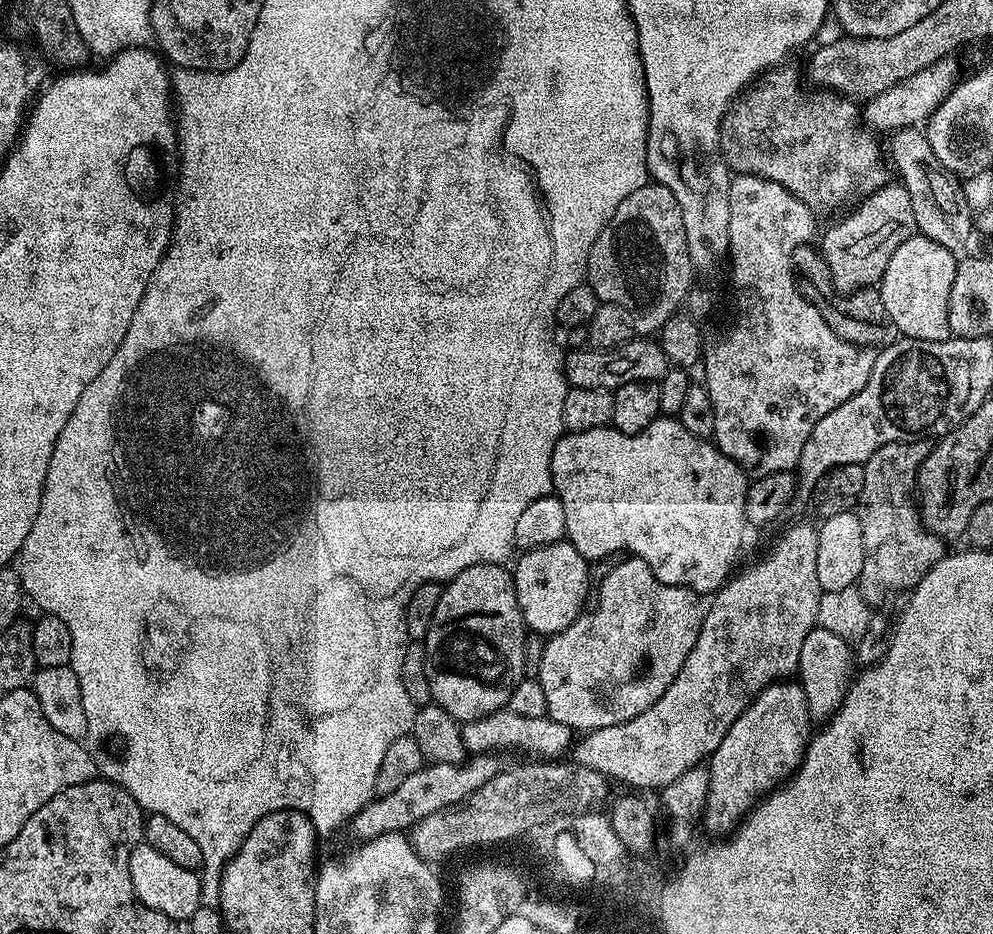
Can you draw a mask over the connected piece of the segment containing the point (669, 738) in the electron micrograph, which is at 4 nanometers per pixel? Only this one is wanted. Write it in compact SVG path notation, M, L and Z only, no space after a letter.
M792 524L776 541L772 544L772 549L761 558L757 564L752 564L749 568L744 568L735 573L724 585L720 591L711 597L712 605L707 605L704 621L700 627L698 634L698 642L694 646L694 650L690 650L690 654L686 658L686 662L682 666L682 670L678 670L678 674L674 678L674 682L670 682L670 686L666 690L666 694L662 694L662 698L658 698L658 702L654 702L654 706L650 706L646 710L642 710L642 714L638 714L634 718L630 718L630 722L622 722L618 726L606 726L599 728L593 732L583 733L584 740L575 745L574 756L575 763L581 768L589 768L598 774L608 777L609 781L620 784L629 784L627 786L632 790L640 790L636 788L656 788L655 790L663 790L670 782L674 782L674 778L682 778L682 774L686 774L686 770L697 767L701 762L707 761L715 752L716 747L722 742L722 738L726 738L726 734L730 730L730 726L734 726L734 722L744 713L750 706L750 702L758 695L766 686L775 684L776 681L791 677L797 671L799 666L799 655L801 653L802 642L806 639L806 634L816 627L816 619L818 618L818 602L821 598L821 590L818 586L818 531L815 527L811 528L808 524Z

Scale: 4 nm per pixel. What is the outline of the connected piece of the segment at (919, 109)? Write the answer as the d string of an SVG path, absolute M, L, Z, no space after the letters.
M952 58L938 60L930 66L926 66L926 70L918 70L918 74L898 82L890 90L872 97L863 105L863 123L869 129L875 130L877 133L886 132L885 134L900 128L914 128L923 125L958 83L954 61L955 59Z

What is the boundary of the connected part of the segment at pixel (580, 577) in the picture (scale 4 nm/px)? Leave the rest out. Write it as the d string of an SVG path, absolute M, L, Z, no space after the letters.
M567 539L527 549L512 572L524 627L545 638L556 636L585 611L584 599L590 585L590 564Z

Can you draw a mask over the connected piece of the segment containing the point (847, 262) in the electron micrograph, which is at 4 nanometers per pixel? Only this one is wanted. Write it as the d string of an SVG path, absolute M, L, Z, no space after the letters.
M889 182L867 193L860 205L845 220L840 220L824 237L819 237L818 251L824 258L827 279L837 293L847 294L857 288L879 285L886 266L890 266L890 254L910 237L917 235L913 203L900 182Z

